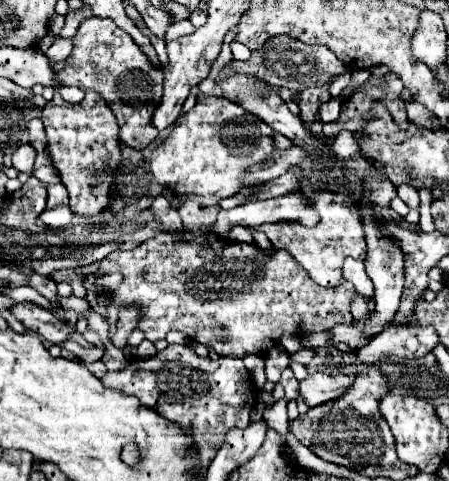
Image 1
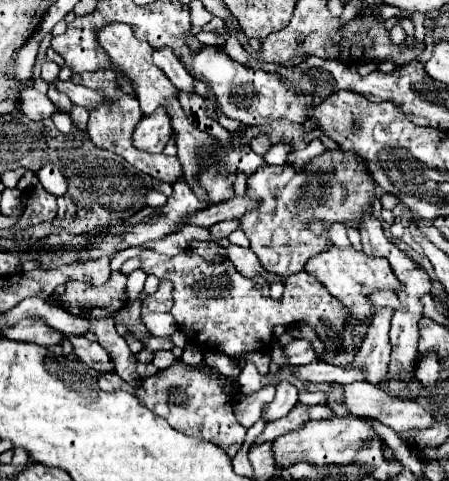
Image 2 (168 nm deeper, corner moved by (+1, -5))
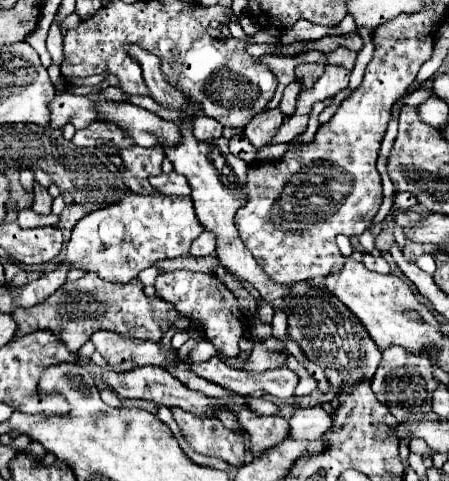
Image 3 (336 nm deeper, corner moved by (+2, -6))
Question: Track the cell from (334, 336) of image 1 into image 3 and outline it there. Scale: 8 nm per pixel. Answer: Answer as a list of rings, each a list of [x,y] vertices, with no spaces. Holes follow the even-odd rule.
[[[262,340],[254,342],[252,354],[246,360],[246,364],[242,366],[242,370],[246,372],[262,372],[262,370],[270,370],[276,366],[284,366],[286,364],[286,354],[284,352],[268,352],[262,348]]]

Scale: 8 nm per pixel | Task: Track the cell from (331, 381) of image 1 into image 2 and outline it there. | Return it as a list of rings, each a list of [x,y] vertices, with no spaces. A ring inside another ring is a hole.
[[[367,381],[343,385],[343,405],[349,413],[373,417],[397,433],[415,427],[429,427],[433,423],[433,415],[421,409],[421,405],[417,405],[413,399],[383,395],[383,391]]]

